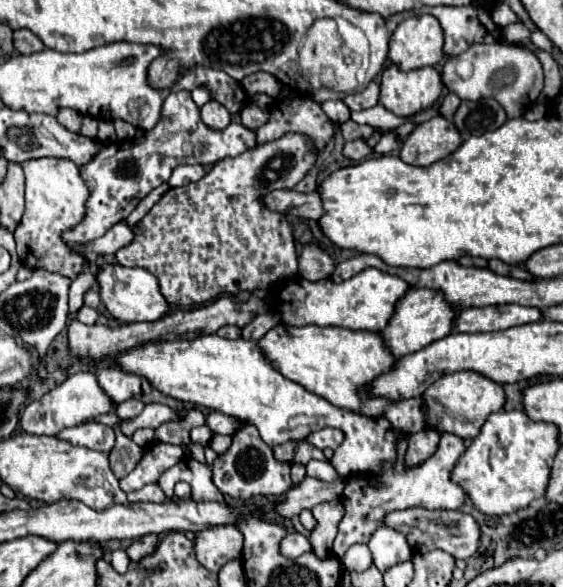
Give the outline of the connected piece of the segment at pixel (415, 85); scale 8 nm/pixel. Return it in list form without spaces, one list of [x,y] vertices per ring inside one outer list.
[[[391,64],[381,74],[381,96],[383,104],[395,116],[407,118],[419,110],[431,108],[441,96],[443,82],[435,68],[417,68],[403,72],[397,64]]]

